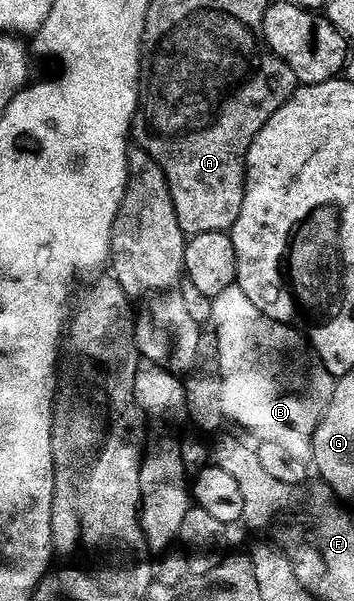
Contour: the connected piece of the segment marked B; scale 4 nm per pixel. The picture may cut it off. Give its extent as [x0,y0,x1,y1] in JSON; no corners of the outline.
[210,285,331,462]

